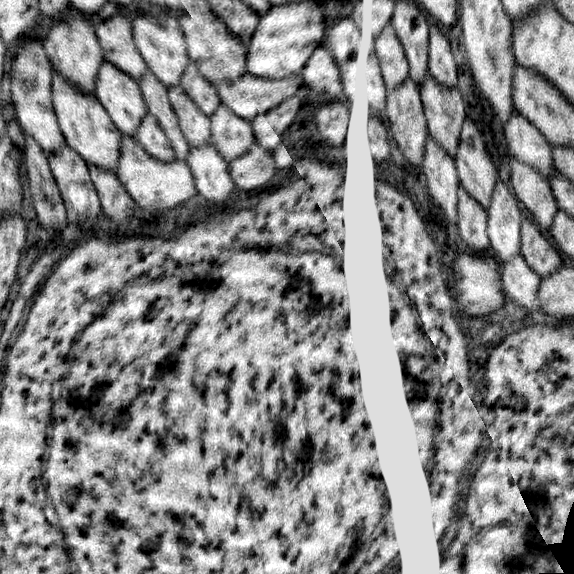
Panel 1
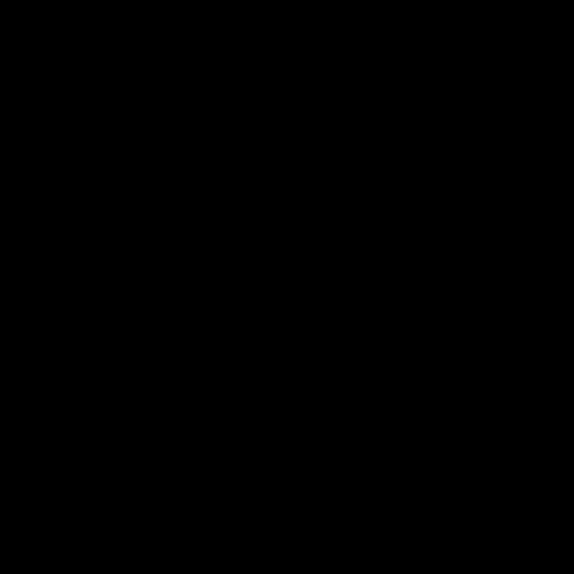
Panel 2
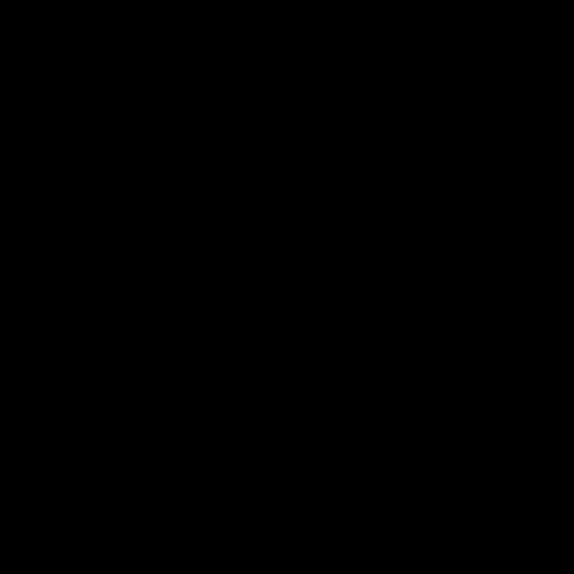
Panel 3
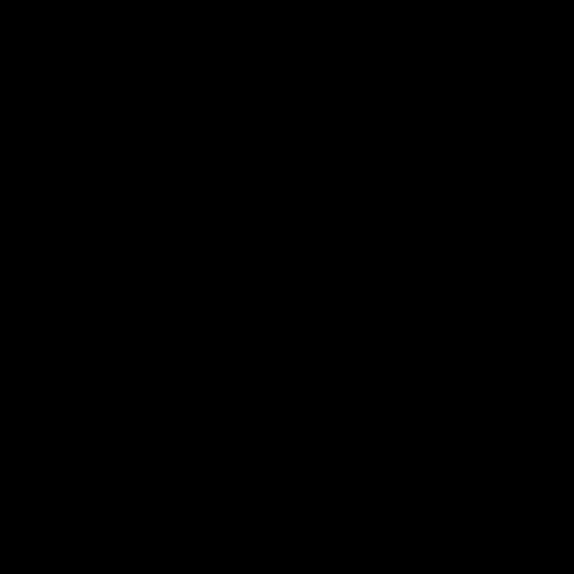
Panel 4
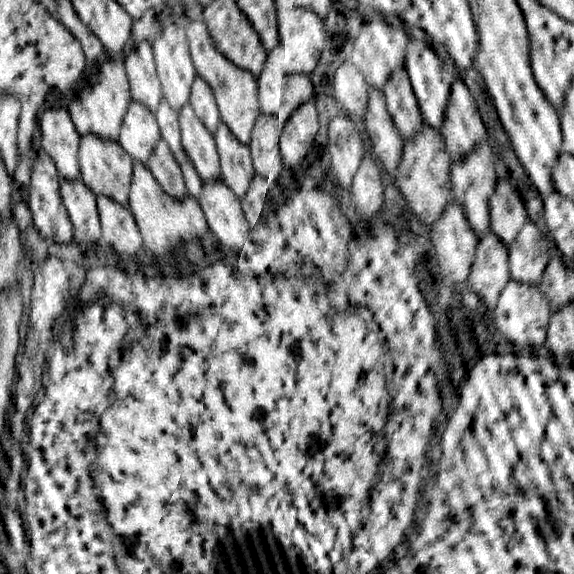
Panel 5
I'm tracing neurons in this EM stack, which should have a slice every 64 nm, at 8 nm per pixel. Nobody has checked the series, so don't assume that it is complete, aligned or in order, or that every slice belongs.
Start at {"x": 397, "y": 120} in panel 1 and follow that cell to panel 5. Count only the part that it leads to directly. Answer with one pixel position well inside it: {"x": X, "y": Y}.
{"x": 424, "y": 174}

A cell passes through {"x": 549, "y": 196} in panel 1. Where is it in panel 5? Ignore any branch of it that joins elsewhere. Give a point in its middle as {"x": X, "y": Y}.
{"x": 568, "y": 226}

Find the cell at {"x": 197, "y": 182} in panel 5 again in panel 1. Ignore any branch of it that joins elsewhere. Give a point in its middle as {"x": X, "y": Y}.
{"x": 153, "y": 89}

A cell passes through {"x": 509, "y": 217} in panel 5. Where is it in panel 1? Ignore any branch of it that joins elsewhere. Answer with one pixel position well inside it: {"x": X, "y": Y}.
{"x": 476, "y": 173}

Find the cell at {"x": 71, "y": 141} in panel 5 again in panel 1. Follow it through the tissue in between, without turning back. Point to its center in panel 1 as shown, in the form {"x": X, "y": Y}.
{"x": 31, "y": 75}

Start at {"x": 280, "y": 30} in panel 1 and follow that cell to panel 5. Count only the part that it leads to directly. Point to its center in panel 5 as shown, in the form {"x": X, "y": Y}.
{"x": 294, "y": 41}

